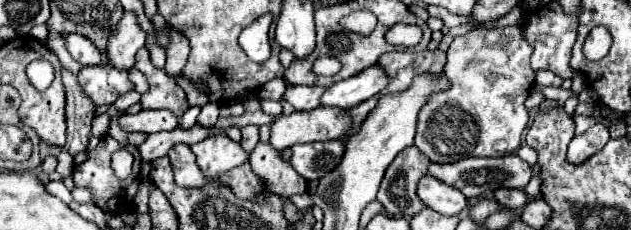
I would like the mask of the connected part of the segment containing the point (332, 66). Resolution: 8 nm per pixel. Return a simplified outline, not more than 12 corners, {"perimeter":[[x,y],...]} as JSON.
{"perimeter":[[325,55],[317,59],[313,71],[317,75],[335,75],[341,63]]}

